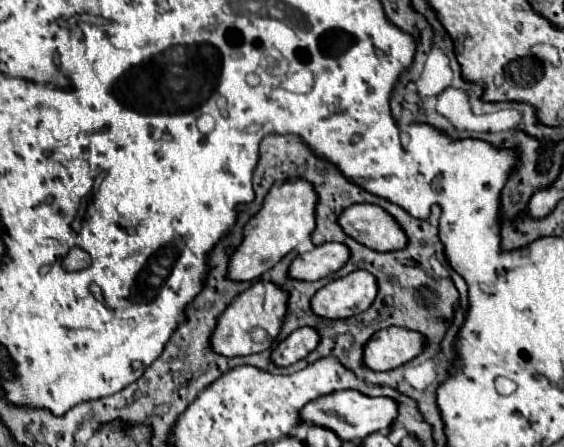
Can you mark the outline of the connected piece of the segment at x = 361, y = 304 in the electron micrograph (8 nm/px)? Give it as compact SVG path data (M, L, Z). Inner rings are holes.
M355 270L317 290L311 298L311 310L329 320L351 318L367 310L375 300L375 294L375 276L367 274L367 270Z

